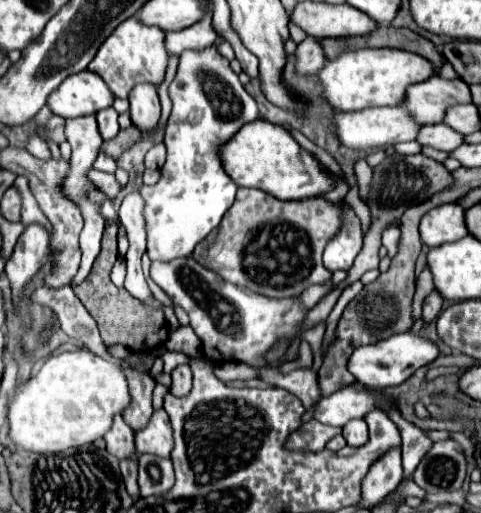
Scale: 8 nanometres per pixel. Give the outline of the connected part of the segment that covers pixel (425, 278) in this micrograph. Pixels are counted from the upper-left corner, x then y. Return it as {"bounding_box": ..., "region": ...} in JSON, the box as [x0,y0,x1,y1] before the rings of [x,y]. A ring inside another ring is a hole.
{"bounding_box":[412,265,434,319],"region":[[[426,265],[418,277],[418,283],[416,283],[416,295],[414,295],[414,305],[412,305],[414,307],[414,319],[418,319],[422,315],[422,301],[426,295],[430,295],[432,289],[434,289],[434,281],[432,281],[432,273]]]}

